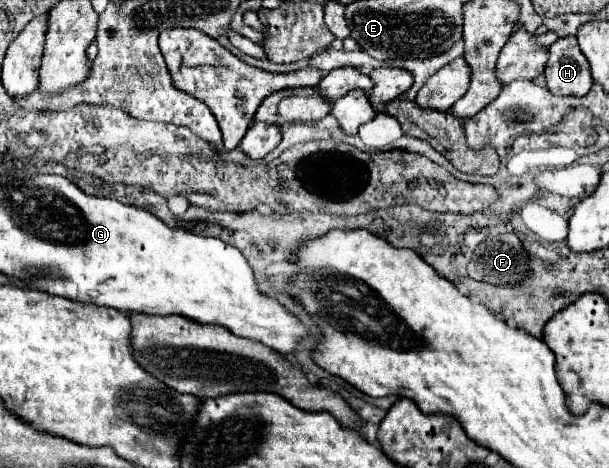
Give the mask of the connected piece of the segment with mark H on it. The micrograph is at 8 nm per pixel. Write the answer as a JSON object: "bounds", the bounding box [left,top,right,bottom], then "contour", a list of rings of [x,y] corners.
{"bounds":[546,35,592,95],"contour":[[[574,35],[560,37],[550,45],[550,59],[546,63],[546,85],[554,95],[586,95],[592,87],[588,59],[582,55]]]}

